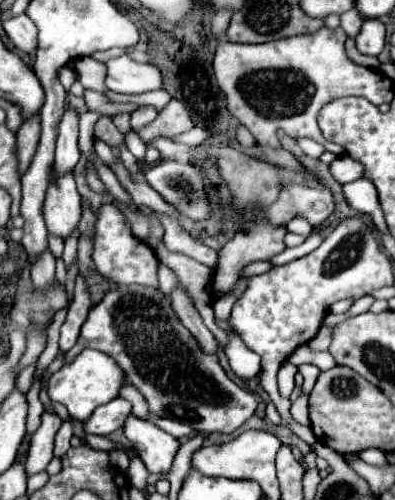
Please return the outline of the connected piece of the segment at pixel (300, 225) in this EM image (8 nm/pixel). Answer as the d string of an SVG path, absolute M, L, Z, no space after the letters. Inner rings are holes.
M293 219L293 221L289 221L289 225L287 225L287 231L291 231L291 233L297 233L297 235L303 235L303 237L309 237L311 235L311 231L313 231L313 227L305 221L305 219Z

